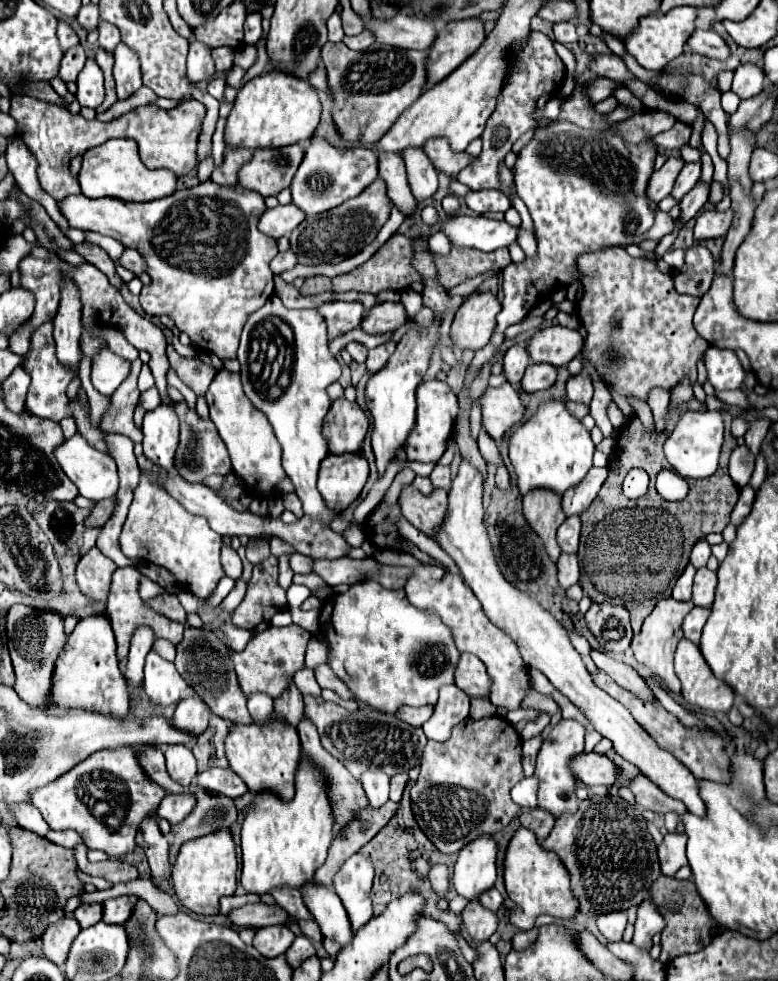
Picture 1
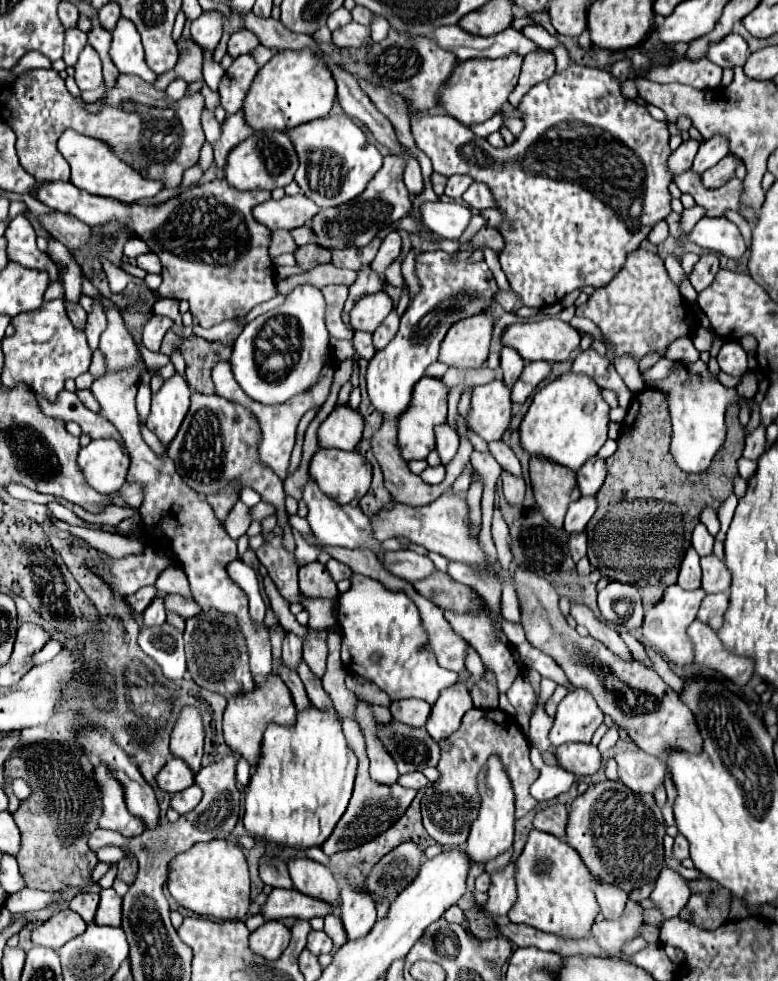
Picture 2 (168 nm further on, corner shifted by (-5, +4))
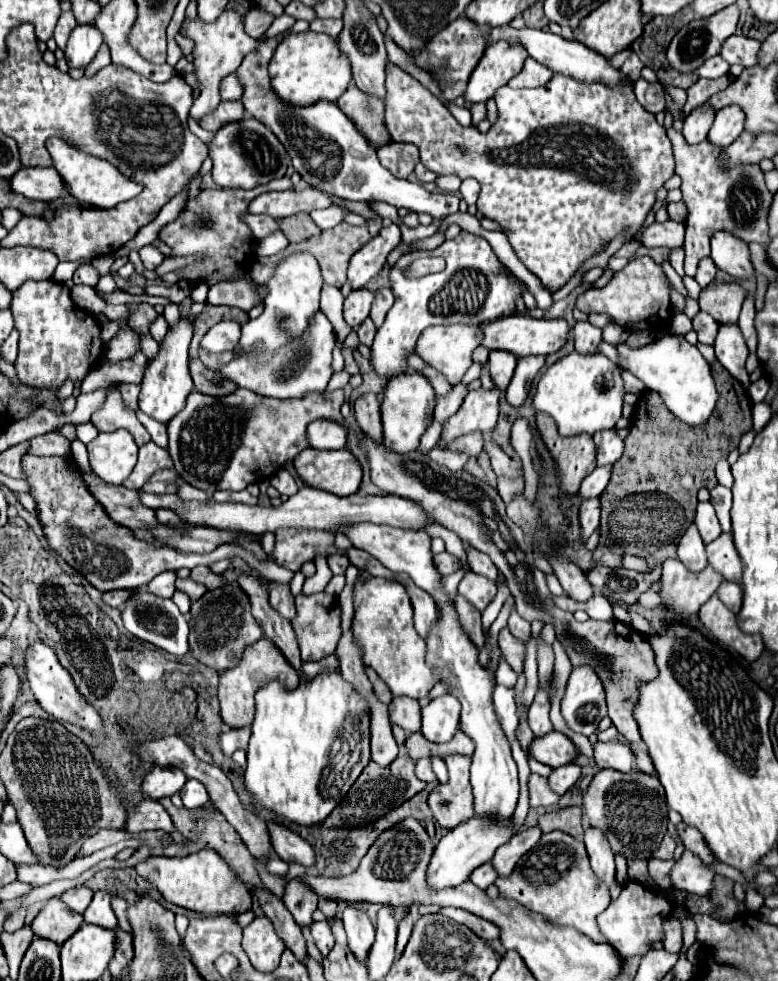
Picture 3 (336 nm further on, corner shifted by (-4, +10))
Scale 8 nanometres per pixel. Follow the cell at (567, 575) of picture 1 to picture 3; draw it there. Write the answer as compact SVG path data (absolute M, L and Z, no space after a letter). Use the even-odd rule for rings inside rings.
M599 499L581 503L579 523L581 523L581 541L587 541L589 535L599 527Z

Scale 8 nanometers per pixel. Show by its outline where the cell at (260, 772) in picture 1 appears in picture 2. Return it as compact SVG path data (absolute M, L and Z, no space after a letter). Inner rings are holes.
M274 673L266 677L256 677L252 691L248 691L246 695L232 695L228 699L228 705L224 711L224 739L232 751L240 753L244 759L252 763L252 767L256 767L266 725L268 723L292 725L294 717L296 717L296 707L286 683Z

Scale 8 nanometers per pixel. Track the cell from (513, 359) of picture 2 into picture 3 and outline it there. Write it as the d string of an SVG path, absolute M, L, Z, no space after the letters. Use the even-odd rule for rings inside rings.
M491 351L489 353L489 371L493 377L493 383L505 391L513 373L515 373L515 365L517 365L517 357L513 357L513 353L509 351Z

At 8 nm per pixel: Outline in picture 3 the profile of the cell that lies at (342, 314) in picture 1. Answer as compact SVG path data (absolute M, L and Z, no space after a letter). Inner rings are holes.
M387 223L369 245L363 245L349 261L347 281L351 289L365 287L385 265L387 255L401 243L401 231L397 225Z

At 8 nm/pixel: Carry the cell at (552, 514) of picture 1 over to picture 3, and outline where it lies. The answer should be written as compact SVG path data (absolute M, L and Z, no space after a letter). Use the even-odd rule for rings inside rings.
M537 415L537 431L557 465L559 489L565 495L575 495L581 481L597 467L591 437L561 437L557 425L545 415Z

